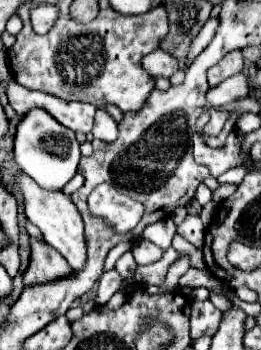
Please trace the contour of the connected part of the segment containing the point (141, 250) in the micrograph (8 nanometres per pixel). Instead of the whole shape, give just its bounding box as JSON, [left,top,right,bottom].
[132,239,164,265]

